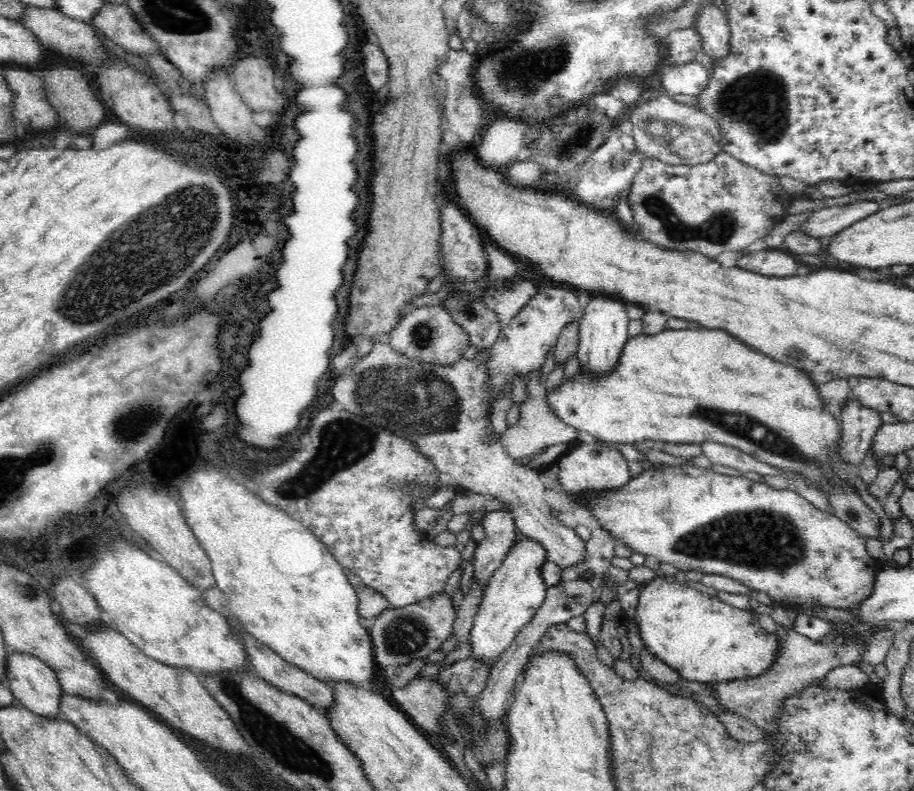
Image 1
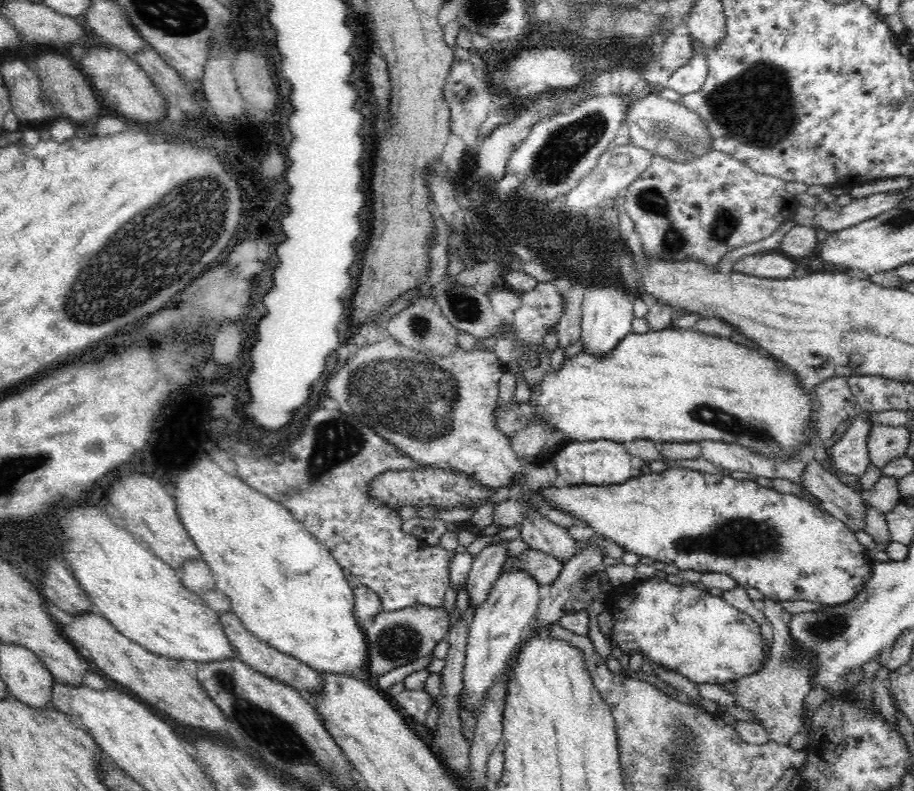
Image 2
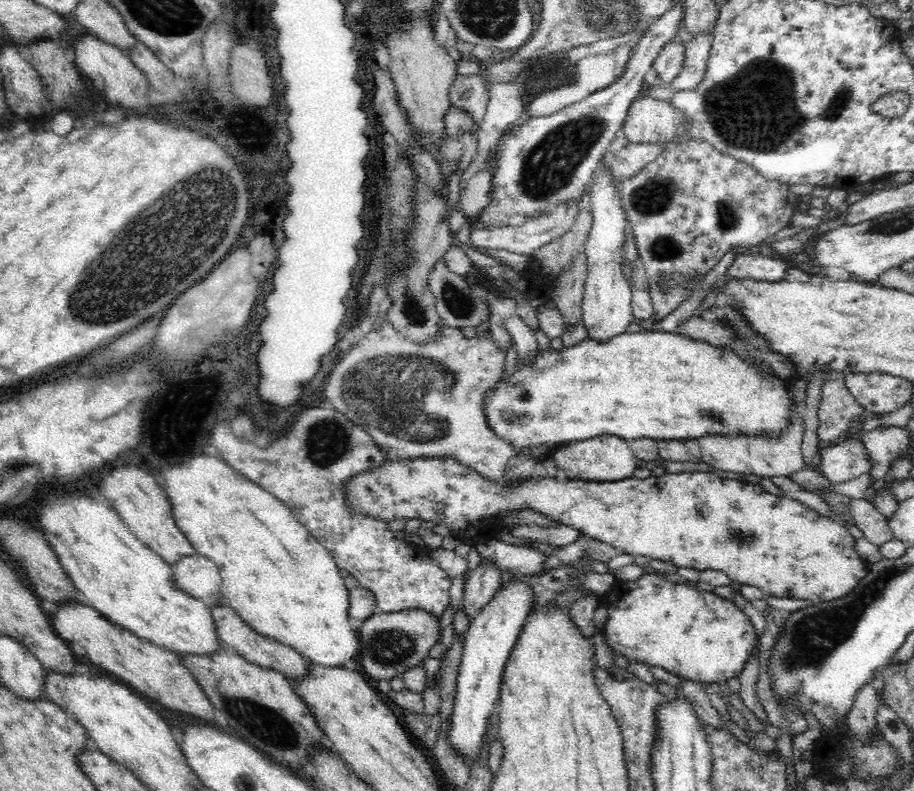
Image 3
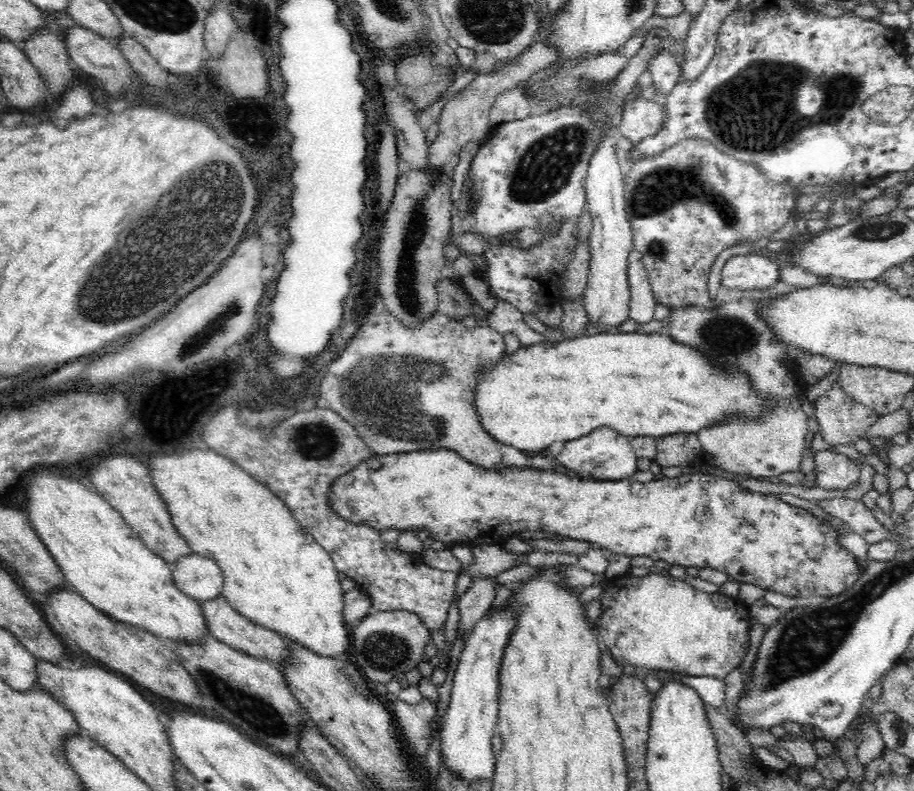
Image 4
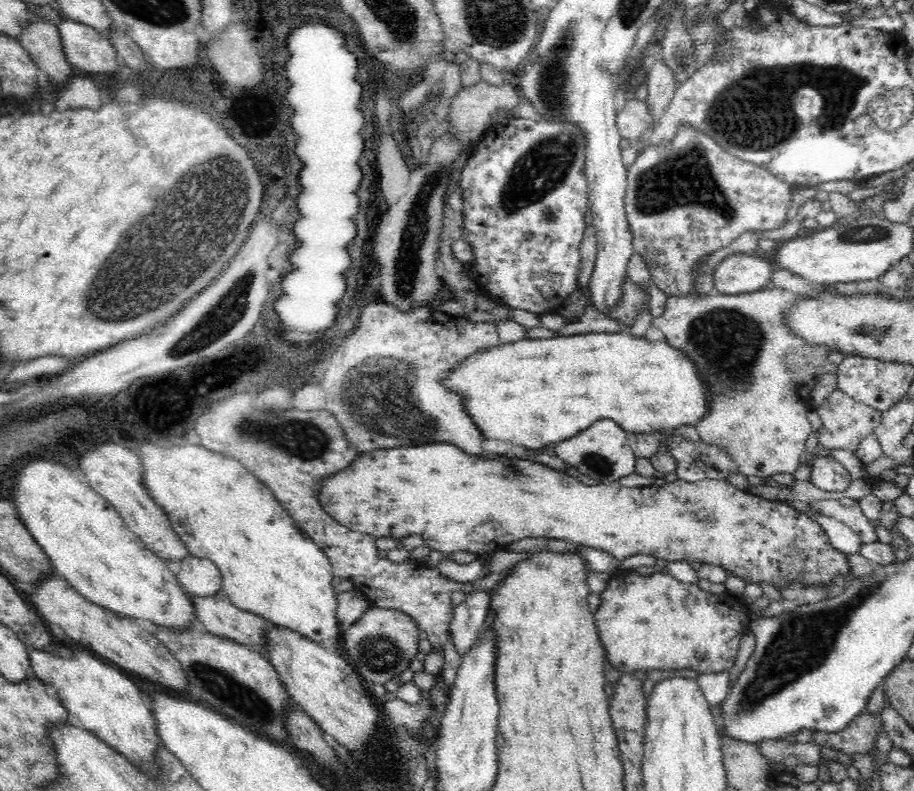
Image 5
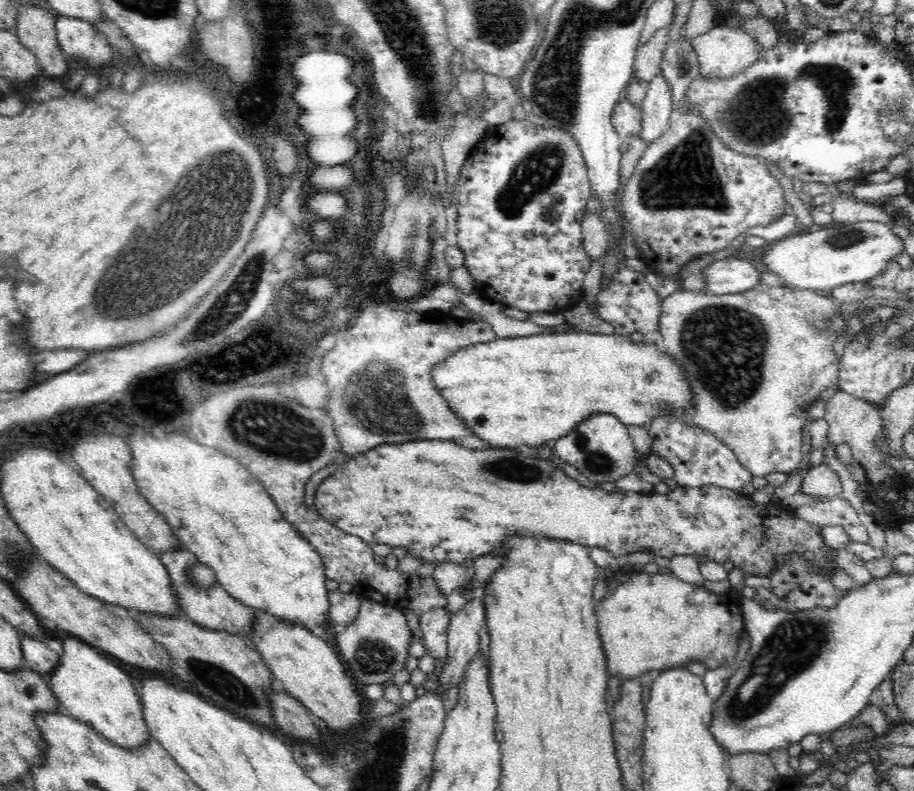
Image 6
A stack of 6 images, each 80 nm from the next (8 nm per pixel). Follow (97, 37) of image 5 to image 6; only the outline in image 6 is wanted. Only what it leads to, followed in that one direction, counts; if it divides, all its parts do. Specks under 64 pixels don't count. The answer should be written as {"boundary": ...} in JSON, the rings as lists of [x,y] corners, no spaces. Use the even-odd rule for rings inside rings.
{"boundary":[[[60,15],[56,19],[55,29],[60,48],[68,61],[99,68],[112,60],[114,52],[109,41],[94,24]]]}

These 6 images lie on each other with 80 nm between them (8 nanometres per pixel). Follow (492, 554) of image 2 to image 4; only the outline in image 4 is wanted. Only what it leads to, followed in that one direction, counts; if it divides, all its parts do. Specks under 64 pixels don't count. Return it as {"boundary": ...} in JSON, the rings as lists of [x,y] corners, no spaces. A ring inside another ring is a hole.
{"boundary":[[[495,577],[474,578],[472,586],[464,592],[458,603],[459,608],[459,632],[466,641],[472,628],[488,614],[496,594]]]}

